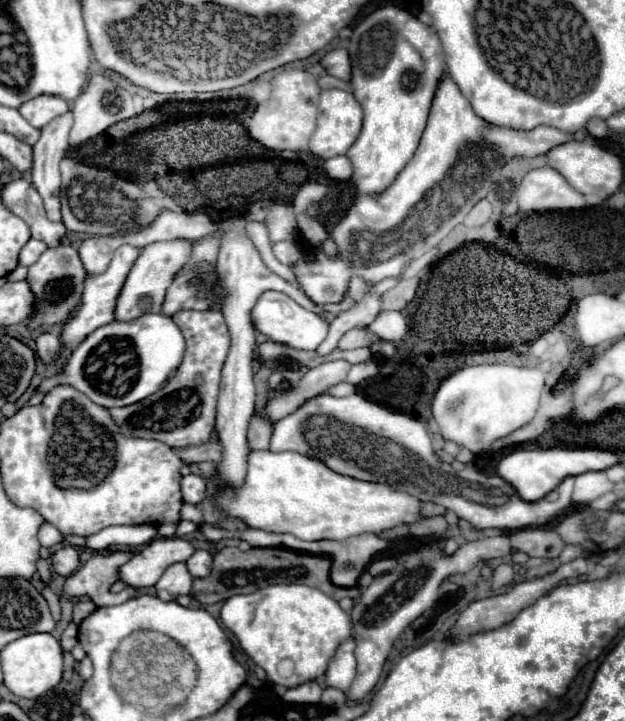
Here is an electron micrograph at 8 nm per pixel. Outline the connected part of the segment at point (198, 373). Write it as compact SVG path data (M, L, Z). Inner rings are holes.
M218 309L178 311L172 315L172 319L186 339L186 353L176 375L158 393L140 403L110 409L110 413L126 435L158 439L170 447L194 447L208 443L214 427L220 373L230 345L228 325Z

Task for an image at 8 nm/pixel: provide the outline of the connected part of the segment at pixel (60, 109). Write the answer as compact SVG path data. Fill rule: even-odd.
M34 97L32 101L26 101L20 105L20 115L36 129L42 129L48 121L52 121L58 115L64 115L68 111L68 103L62 97Z

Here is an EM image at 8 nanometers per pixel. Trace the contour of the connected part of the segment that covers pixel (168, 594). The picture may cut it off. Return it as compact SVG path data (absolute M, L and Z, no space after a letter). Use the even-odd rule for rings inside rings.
M186 563L170 565L156 583L156 595L164 601L172 601L176 595L190 595L190 591L192 591L192 575L188 573Z

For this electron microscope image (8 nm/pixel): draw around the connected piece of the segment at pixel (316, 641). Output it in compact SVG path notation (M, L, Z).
M270 585L250 595L228 597L219 618L238 637L246 655L266 671L272 683L282 687L322 677L338 645L352 637L350 615L332 597L306 585Z

